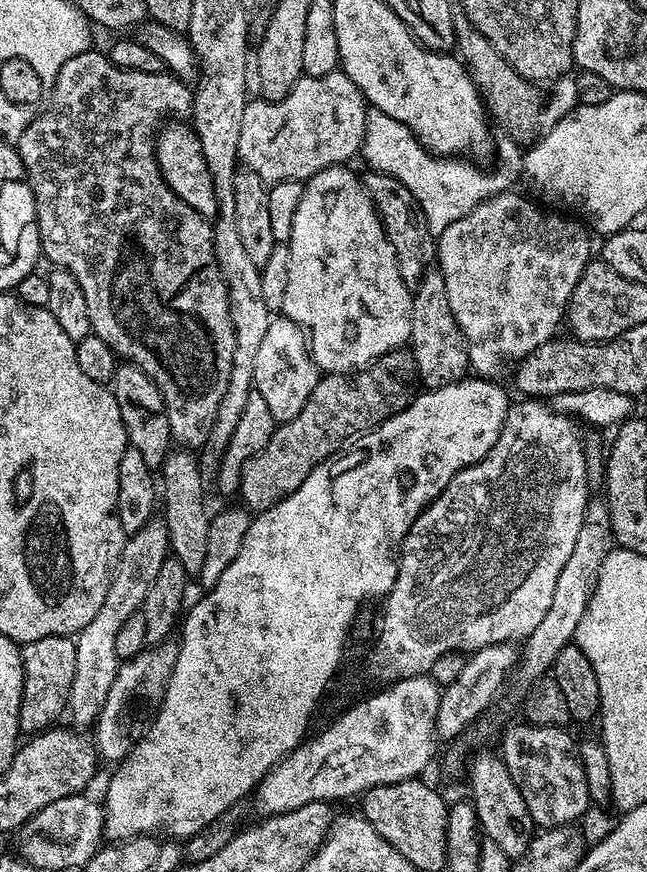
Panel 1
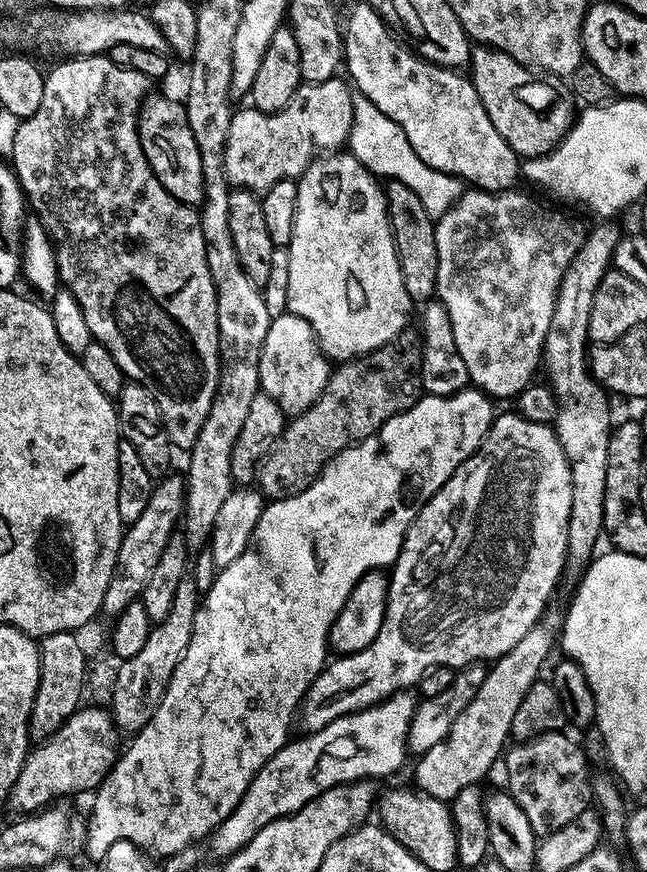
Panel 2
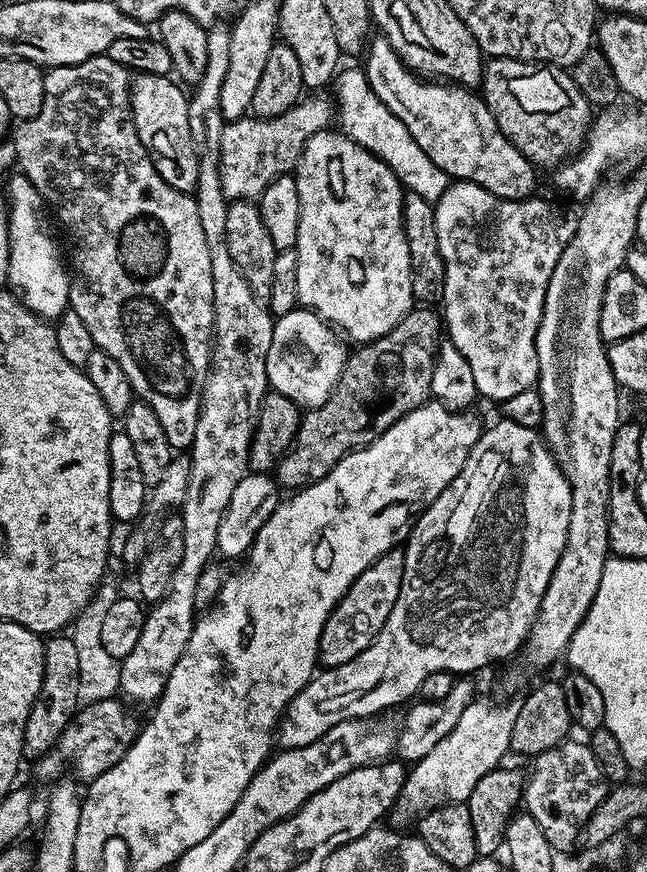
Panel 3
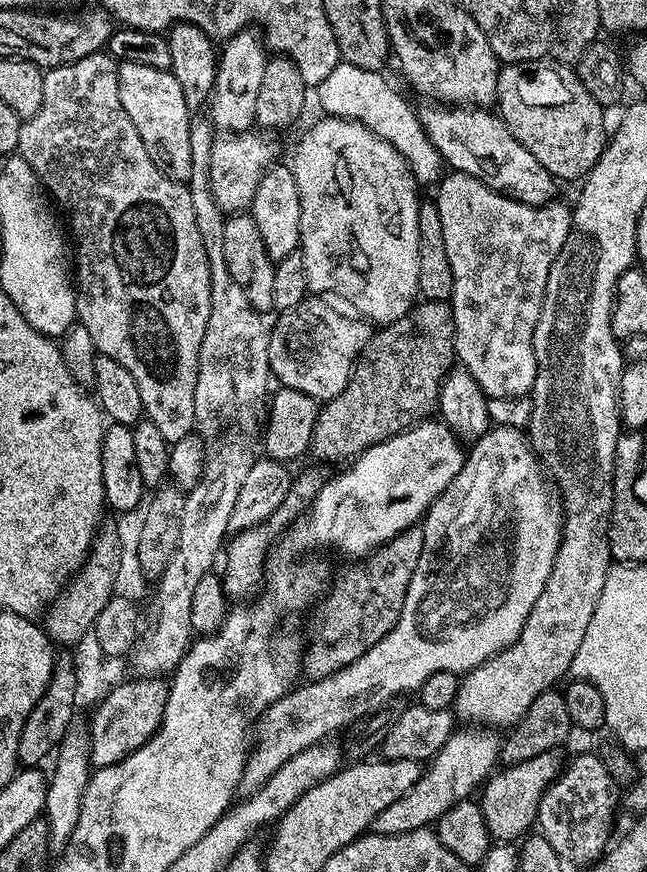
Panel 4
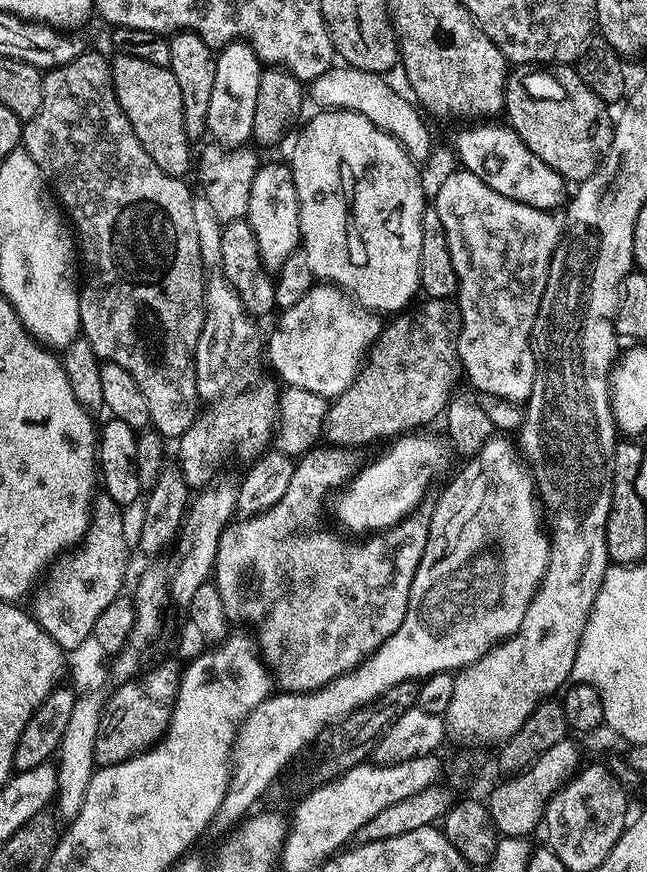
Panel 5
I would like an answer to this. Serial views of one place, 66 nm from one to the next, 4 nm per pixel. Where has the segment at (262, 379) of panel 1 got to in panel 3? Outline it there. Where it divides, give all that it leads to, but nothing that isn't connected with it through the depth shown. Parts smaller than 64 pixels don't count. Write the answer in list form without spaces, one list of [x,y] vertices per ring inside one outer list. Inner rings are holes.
[[[298,306],[285,316],[275,317],[266,358],[269,389],[290,398],[301,410],[322,407],[326,398],[330,398],[350,355],[343,343],[337,329],[309,308]]]

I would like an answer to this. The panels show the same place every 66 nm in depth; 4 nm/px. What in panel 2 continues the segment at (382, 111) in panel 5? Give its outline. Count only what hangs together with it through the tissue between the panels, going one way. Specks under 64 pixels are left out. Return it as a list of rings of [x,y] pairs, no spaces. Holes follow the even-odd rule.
[[[357,95],[352,105],[354,106],[354,122],[347,142],[352,155],[371,169],[377,177],[391,178],[410,186],[410,190],[414,190],[414,194],[422,198],[422,206],[426,206],[426,210],[433,218],[438,218],[443,212],[450,211],[462,195],[460,177],[439,172],[426,162],[422,162],[422,158],[414,154],[414,146],[410,146],[410,138],[406,138],[402,126],[386,118],[386,114],[382,114],[382,110],[378,110],[378,106],[370,102],[370,98]]]

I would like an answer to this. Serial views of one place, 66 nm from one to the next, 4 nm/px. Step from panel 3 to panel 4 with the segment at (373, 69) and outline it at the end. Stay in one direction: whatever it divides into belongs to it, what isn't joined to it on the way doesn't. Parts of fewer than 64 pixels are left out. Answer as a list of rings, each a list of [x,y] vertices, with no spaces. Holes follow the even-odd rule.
[[[439,102],[425,105],[418,112],[420,124],[439,152],[441,161],[451,171],[464,172],[490,190],[535,208],[557,199],[558,180],[514,138],[499,115],[491,116],[488,110],[480,106],[449,106]]]

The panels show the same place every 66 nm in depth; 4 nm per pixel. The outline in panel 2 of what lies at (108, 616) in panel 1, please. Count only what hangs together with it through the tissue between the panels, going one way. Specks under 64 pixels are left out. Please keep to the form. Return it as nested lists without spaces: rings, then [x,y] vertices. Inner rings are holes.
[[[165,475],[153,487],[150,502],[146,502],[146,510],[142,510],[142,515],[132,524],[127,525],[121,535],[114,574],[104,595],[102,612],[105,617],[107,615],[109,618],[117,617],[131,603],[143,597],[146,582],[150,580],[150,574],[154,574],[154,566],[158,564],[162,550],[166,548],[166,542],[174,535],[181,523],[186,497],[186,480],[183,475],[172,475]]]

